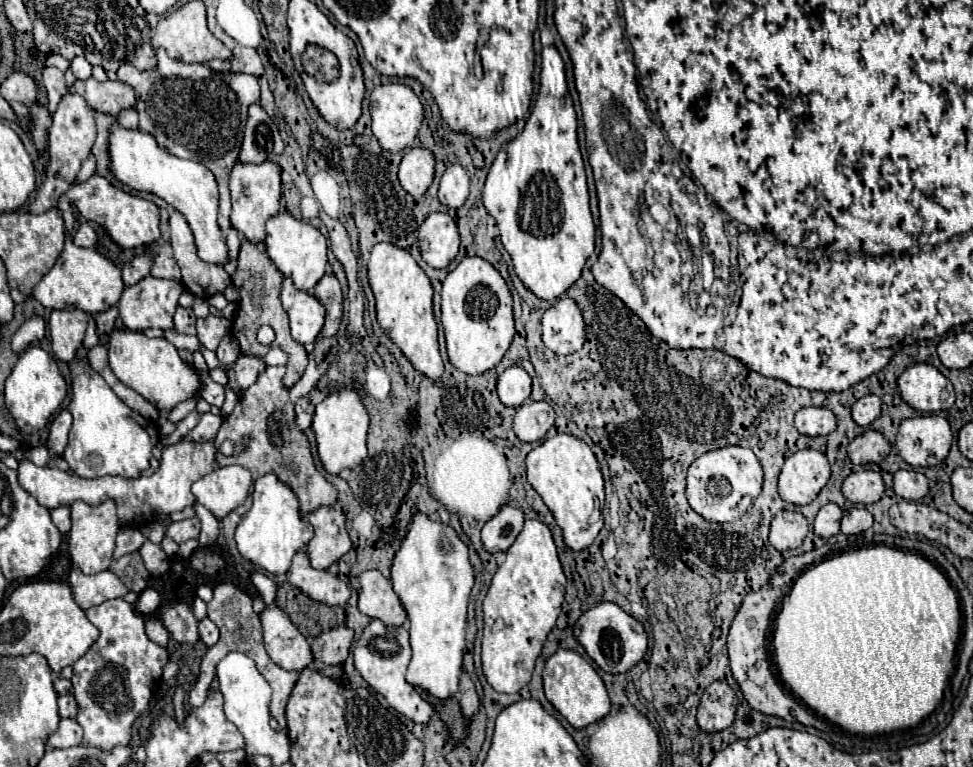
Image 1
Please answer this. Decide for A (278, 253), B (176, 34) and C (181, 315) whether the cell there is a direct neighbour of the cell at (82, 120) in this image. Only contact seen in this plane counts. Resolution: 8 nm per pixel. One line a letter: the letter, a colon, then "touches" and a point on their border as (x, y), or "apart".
A: apart
B: apart
C: apart

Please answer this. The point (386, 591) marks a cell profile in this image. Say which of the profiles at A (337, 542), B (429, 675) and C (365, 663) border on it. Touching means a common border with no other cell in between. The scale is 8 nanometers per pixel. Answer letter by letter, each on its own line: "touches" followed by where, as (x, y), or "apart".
A: apart
B: touches (400, 601)
C: touches (387, 624)

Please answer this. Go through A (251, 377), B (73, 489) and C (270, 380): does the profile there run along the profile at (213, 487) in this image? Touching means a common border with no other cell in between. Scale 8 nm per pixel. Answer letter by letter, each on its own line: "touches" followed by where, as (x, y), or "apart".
A: apart
B: touches (195, 481)
C: touches (241, 466)

